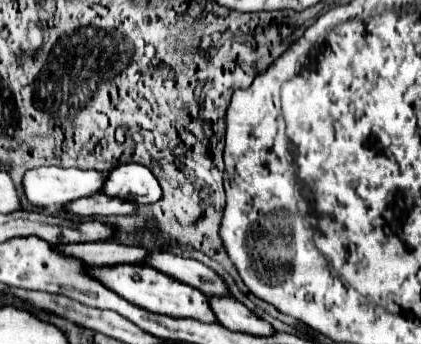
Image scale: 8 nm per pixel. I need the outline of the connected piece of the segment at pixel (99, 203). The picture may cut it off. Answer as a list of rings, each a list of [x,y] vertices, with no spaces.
[[[94,194],[86,198],[78,198],[64,206],[66,212],[72,212],[76,216],[88,218],[88,216],[112,216],[112,214],[134,214],[138,204],[128,204],[126,200],[114,200],[104,194]]]

